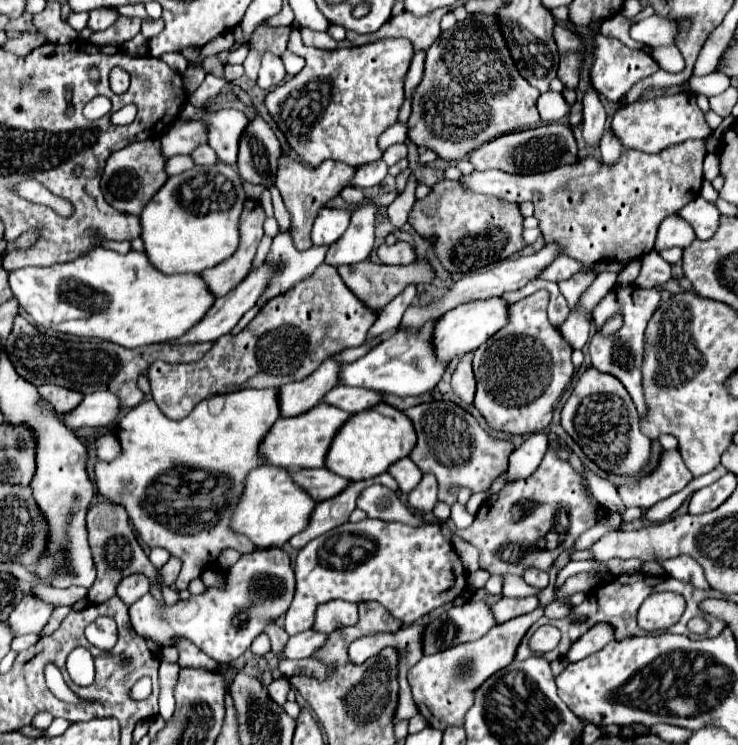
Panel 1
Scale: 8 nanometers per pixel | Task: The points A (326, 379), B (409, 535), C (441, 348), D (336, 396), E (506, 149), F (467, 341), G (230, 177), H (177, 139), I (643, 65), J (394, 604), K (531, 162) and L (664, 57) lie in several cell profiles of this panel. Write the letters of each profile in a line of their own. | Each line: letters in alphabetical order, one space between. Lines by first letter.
A
B J
C F
D
E K
G
H
I
L

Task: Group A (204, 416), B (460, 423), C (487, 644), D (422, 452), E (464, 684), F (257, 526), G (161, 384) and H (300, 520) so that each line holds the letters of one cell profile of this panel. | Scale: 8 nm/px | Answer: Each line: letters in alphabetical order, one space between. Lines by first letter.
A
B D
C E
F H
G

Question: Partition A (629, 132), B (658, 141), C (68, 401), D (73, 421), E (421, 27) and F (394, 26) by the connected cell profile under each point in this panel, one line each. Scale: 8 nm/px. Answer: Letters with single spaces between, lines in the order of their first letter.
A B
C
D
E F

